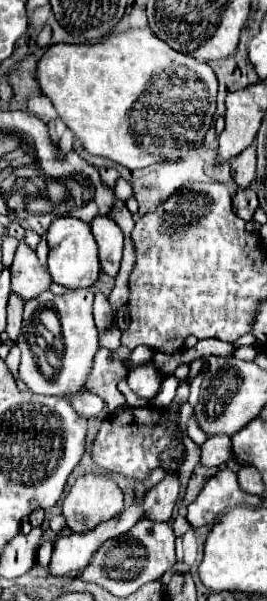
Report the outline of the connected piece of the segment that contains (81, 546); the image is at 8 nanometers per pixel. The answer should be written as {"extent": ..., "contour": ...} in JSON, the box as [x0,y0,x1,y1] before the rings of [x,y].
{"extent":[46,502,142,578],"contour":[[[134,502],[130,508],[124,510],[122,516],[112,518],[110,522],[104,522],[104,524],[98,524],[98,528],[92,528],[80,534],[70,534],[56,540],[52,560],[46,568],[48,574],[52,578],[60,578],[70,572],[78,572],[86,568],[90,564],[92,554],[100,548],[102,542],[128,532],[140,518],[142,518],[142,508],[138,502]]]}

